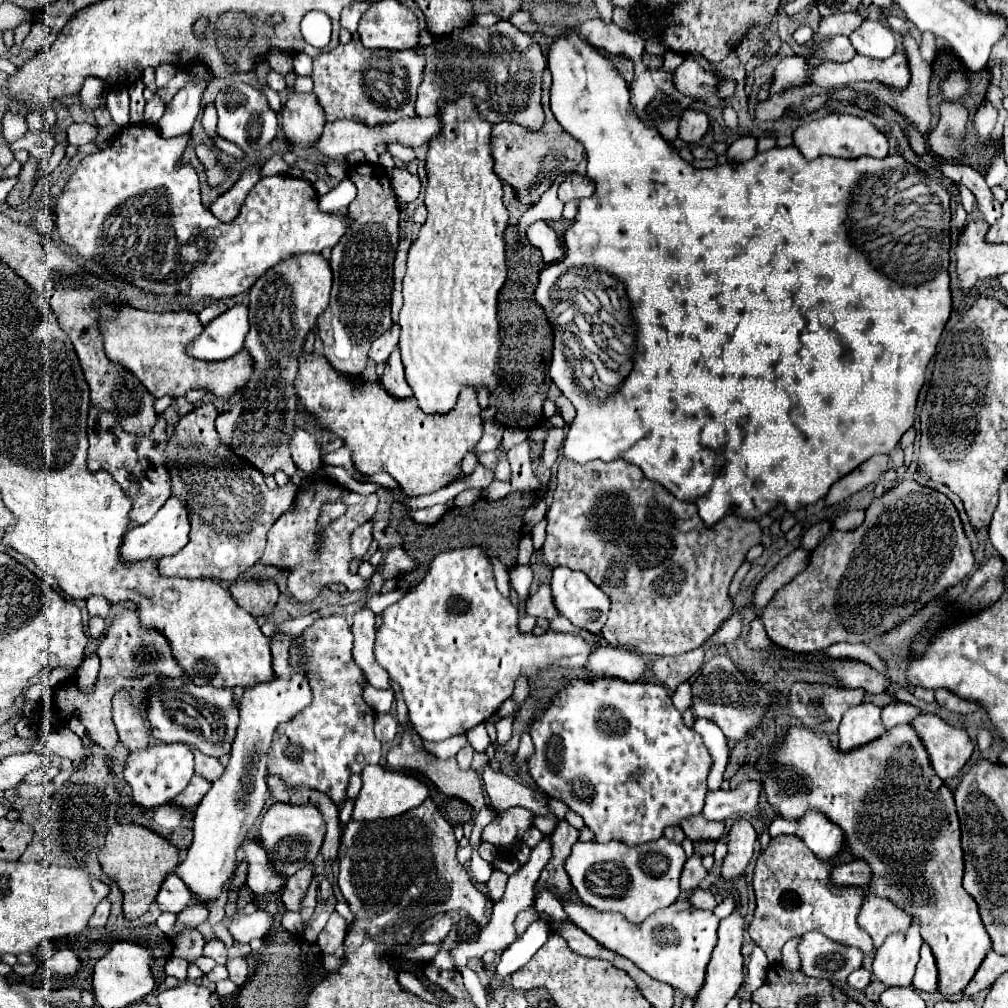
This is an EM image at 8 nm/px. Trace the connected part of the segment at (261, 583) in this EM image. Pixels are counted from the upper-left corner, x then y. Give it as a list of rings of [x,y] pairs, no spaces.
[[[238,578],[230,586],[230,594],[252,616],[268,614],[280,596],[278,586],[270,578]]]

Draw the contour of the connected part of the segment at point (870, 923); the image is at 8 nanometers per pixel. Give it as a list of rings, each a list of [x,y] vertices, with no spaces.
[[[866,896],[866,902],[862,904],[860,910],[858,924],[872,936],[874,946],[878,948],[888,934],[908,930],[910,920],[912,918],[908,916],[908,912],[896,908],[890,900],[880,896]]]

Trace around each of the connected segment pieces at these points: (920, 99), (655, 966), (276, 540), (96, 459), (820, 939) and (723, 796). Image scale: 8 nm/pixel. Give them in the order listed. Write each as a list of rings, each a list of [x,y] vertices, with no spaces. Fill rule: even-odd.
[[[904,36],[904,52],[908,56],[912,80],[906,90],[894,94],[890,90],[882,90],[880,84],[870,84],[870,88],[878,94],[878,100],[900,112],[912,126],[916,126],[918,132],[926,136],[930,130],[930,104],[928,104],[928,84],[932,76],[930,64],[920,56],[918,44],[912,36]]]
[[[560,896],[560,902],[568,918],[574,924],[578,924],[588,936],[592,936],[598,944],[632,960],[648,976],[670,984],[676,992],[680,992],[682,998],[698,996],[704,984],[706,964],[710,960],[710,954],[718,938],[716,930],[718,930],[720,920],[712,910],[692,908],[688,898],[680,896],[676,904],[670,904],[668,908],[654,912],[642,924],[632,924],[616,912],[600,912],[596,908],[588,908],[574,896]],[[678,906],[688,906],[688,908],[678,910]]]
[[[316,480],[312,482],[308,488],[300,490],[300,494],[294,500],[294,506],[290,508],[288,514],[280,516],[280,520],[270,528],[268,532],[268,544],[264,550],[264,562],[272,564],[272,566],[284,566],[290,570],[290,578],[288,578],[288,588],[292,592],[292,596],[300,602],[310,602],[318,596],[318,592],[330,584],[330,582],[342,582],[348,590],[358,592],[358,590],[368,590],[370,584],[368,580],[364,580],[360,574],[350,574],[350,562],[352,562],[352,552],[350,552],[350,536],[354,532],[354,528],[358,528],[360,524],[368,522],[374,518],[378,508],[378,496],[376,494],[368,494],[368,496],[360,496],[356,492],[342,492],[336,484],[332,482],[324,482],[324,480]],[[342,498],[348,504],[348,510],[342,518],[338,518],[336,522],[332,522],[326,530],[324,530],[324,546],[314,552],[312,544],[316,540],[316,522],[320,516],[320,508],[324,502],[332,502]]]
[[[90,408],[88,416],[88,468],[90,472],[106,470],[112,474],[112,478],[122,486],[122,490],[134,498],[134,508],[130,512],[132,524],[144,524],[154,518],[154,514],[164,506],[164,502],[170,496],[170,476],[168,476],[168,458],[166,458],[166,446],[168,446],[168,434],[166,434],[166,420],[160,418],[152,426],[150,436],[132,436],[120,428],[120,422],[112,412],[104,412],[104,408]]]
[[[806,932],[798,946],[802,970],[808,976],[844,982],[850,972],[864,966],[864,954],[858,948],[836,944],[822,932]]]
[[[746,780],[734,790],[716,790],[706,796],[702,814],[710,821],[727,821],[737,814],[758,814],[758,796],[762,790],[760,780]]]

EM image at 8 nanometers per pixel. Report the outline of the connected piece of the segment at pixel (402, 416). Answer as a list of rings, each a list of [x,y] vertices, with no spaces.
[[[300,356],[296,374],[300,402],[318,420],[318,424],[338,438],[344,438],[356,468],[362,474],[388,472],[406,496],[432,494],[456,480],[460,462],[482,438],[482,416],[474,388],[460,392],[458,404],[446,416],[424,414],[414,398],[394,400],[380,382],[368,384],[340,376],[324,356]]]

